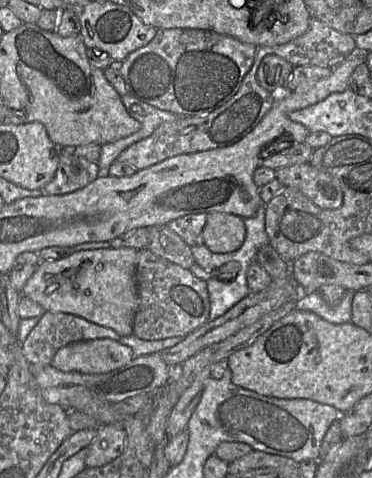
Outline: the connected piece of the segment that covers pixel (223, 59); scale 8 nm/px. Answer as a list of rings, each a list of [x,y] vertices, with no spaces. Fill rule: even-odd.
[[[158,29],[155,37],[144,47],[130,53],[119,69],[128,94],[161,110],[179,116],[204,116],[217,109],[239,90],[243,78],[251,69],[258,47],[239,40],[201,29]]]

